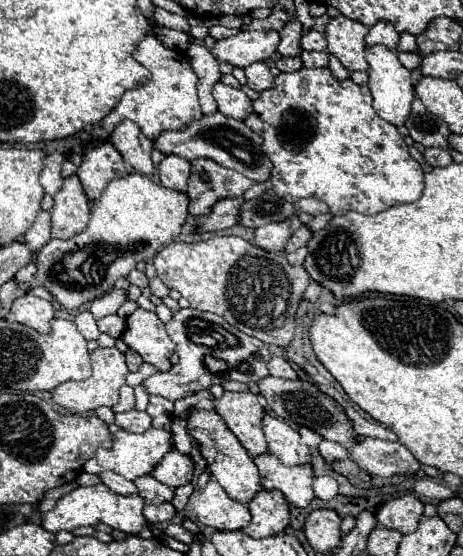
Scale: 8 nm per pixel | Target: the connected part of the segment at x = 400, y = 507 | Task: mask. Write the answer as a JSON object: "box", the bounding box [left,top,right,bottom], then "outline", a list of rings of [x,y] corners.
{"box":[377,494,423,534],"outline":[[[407,494],[407,496],[385,502],[377,510],[377,522],[383,528],[391,528],[391,530],[399,530],[401,534],[409,534],[417,530],[421,514],[423,514],[423,502],[417,496]]]}

